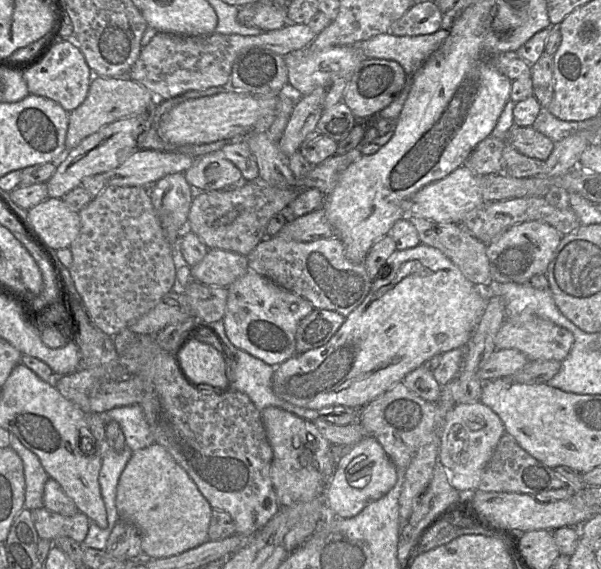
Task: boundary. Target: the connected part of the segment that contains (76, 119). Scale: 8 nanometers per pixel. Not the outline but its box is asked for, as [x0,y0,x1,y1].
[65,77,156,150]

